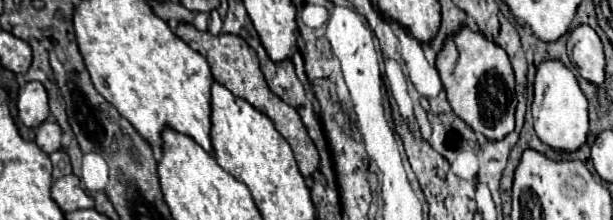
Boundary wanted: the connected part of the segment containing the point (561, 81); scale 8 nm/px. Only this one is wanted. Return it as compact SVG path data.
M543 60L537 66L531 112L537 136L555 150L577 150L587 140L587 98L581 92L575 74L561 60Z

